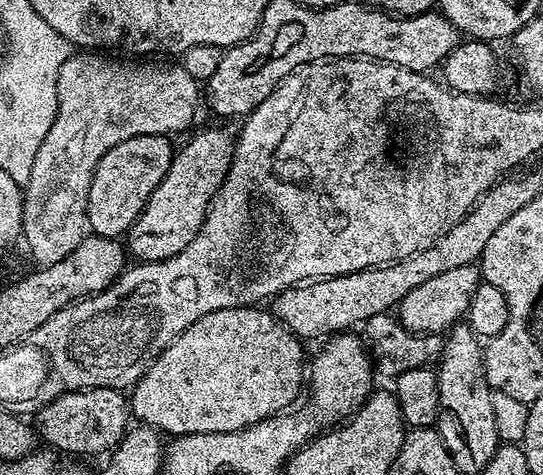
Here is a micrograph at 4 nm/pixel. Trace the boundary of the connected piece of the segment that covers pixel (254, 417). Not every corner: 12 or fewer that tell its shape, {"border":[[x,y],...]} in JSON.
{"border":[[260,307],[202,315],[130,389],[164,435],[285,412],[301,338]]}

